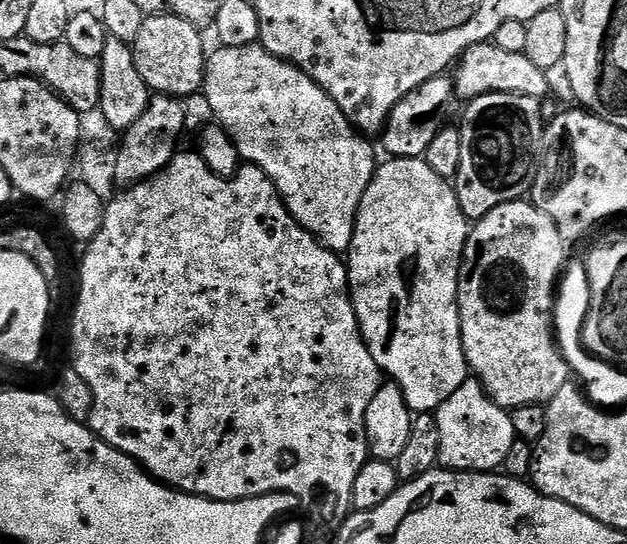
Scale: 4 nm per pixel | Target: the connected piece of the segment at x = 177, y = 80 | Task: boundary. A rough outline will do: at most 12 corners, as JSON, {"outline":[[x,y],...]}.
{"outline":[[146,16],[137,73],[160,95],[200,94],[208,56],[200,28]]}

